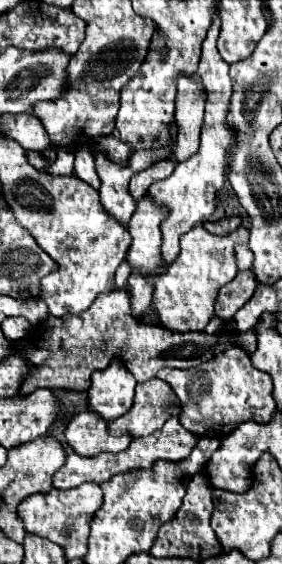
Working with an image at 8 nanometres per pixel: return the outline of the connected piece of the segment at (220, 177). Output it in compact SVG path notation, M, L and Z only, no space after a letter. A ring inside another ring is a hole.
M214 17L214 23L202 43L202 59L200 59L200 67L196 71L202 79L206 93L208 93L206 113L204 113L204 123L202 123L202 133L200 133L200 149L190 159L176 163L176 169L170 177L166 177L162 181L154 181L148 189L148 195L152 195L156 203L166 205L170 209L170 215L166 221L162 221L162 259L164 259L162 267L156 273L152 273L148 279L144 279L138 273L132 273L128 279L128 289L134 295L134 299L132 299L132 315L134 317L142 315L148 309L148 305L152 303L154 277L158 273L162 273L166 269L166 265L172 263L174 257L178 255L180 235L190 231L196 223L204 221L208 215L214 213L218 191L226 183L226 155L230 155L230 147L234 147L234 129L226 123L226 115L230 111L232 83L228 77L228 63L218 55L218 49L216 49L218 31L220 31L220 19Z

